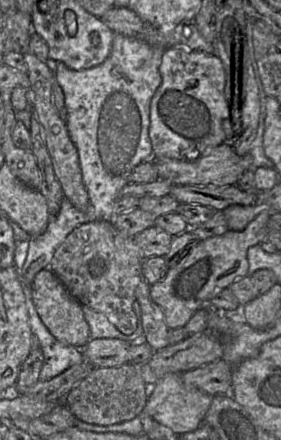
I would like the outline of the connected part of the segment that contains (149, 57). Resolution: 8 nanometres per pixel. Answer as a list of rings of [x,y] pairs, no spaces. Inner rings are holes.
[[[115,34],[107,59],[100,65],[80,71],[68,68],[57,62],[55,80],[64,94],[66,127],[75,145],[82,172],[83,184],[89,196],[86,211],[76,209],[68,199],[61,202],[59,212],[51,216],[46,230],[39,236],[29,239],[25,263],[18,275],[25,294],[29,314],[29,325],[38,338],[43,352],[43,364],[39,380],[47,381],[84,359],[81,349],[57,340],[42,322],[32,300],[32,283],[35,275],[49,268],[56,249],[78,226],[97,220],[111,221],[114,218],[113,206],[120,192],[126,186],[133,169],[152,158],[152,146],[148,135],[150,101],[160,86],[159,66],[164,49],[147,42]]]

